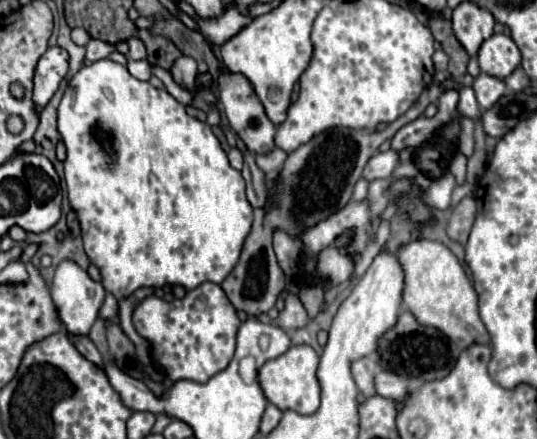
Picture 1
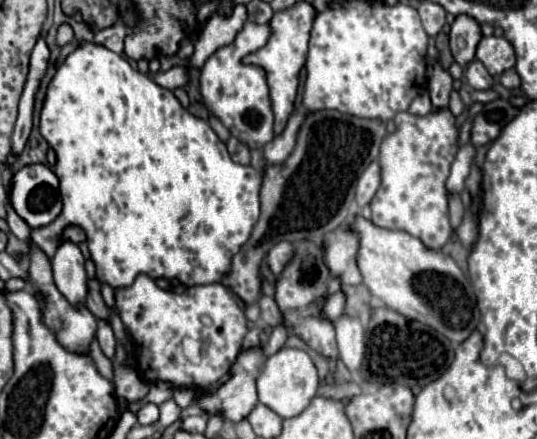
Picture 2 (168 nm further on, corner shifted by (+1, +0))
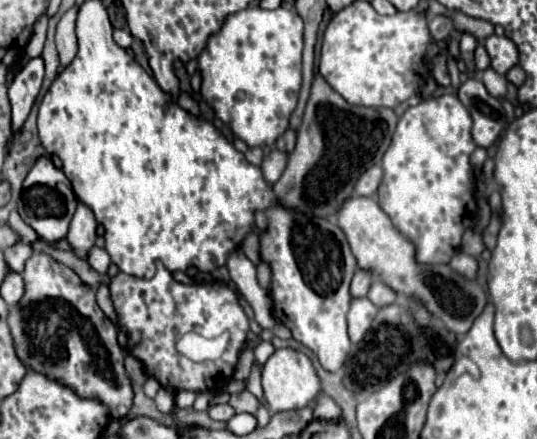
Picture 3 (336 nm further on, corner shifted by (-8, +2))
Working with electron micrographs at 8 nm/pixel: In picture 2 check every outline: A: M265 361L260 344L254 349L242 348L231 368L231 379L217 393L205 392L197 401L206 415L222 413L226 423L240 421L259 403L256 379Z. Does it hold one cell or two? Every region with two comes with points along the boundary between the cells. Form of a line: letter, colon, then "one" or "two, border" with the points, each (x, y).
A: one

